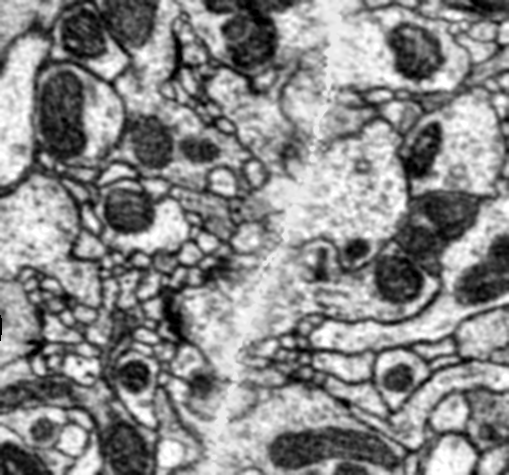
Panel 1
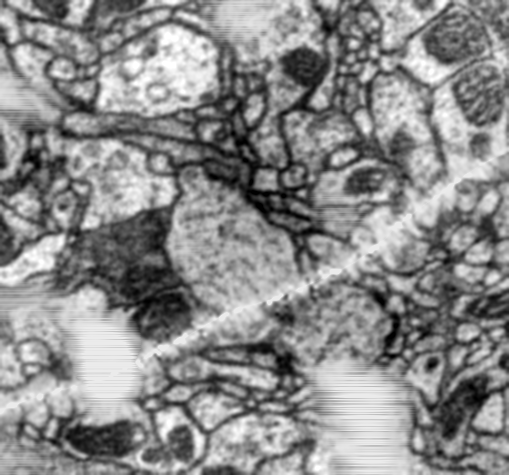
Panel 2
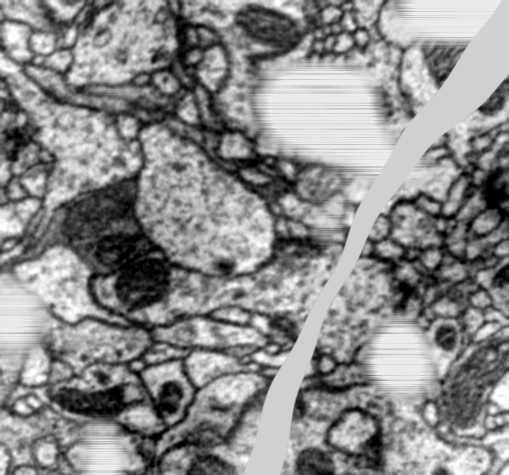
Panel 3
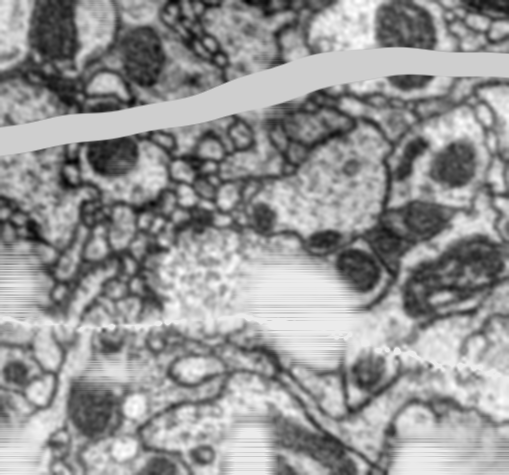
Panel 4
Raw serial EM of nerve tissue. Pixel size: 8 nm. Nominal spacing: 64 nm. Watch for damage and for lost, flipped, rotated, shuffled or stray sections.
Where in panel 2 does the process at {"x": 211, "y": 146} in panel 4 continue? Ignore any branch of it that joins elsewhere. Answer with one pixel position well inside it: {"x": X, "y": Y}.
{"x": 346, "y": 154}

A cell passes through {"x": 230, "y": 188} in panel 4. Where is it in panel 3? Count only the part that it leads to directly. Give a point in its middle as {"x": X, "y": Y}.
{"x": 310, "y": 215}

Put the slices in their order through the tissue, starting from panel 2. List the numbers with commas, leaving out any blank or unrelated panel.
2, 3, 1, 4

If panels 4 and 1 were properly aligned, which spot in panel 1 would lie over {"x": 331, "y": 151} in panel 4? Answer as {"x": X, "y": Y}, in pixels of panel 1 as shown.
{"x": 346, "y": 145}

